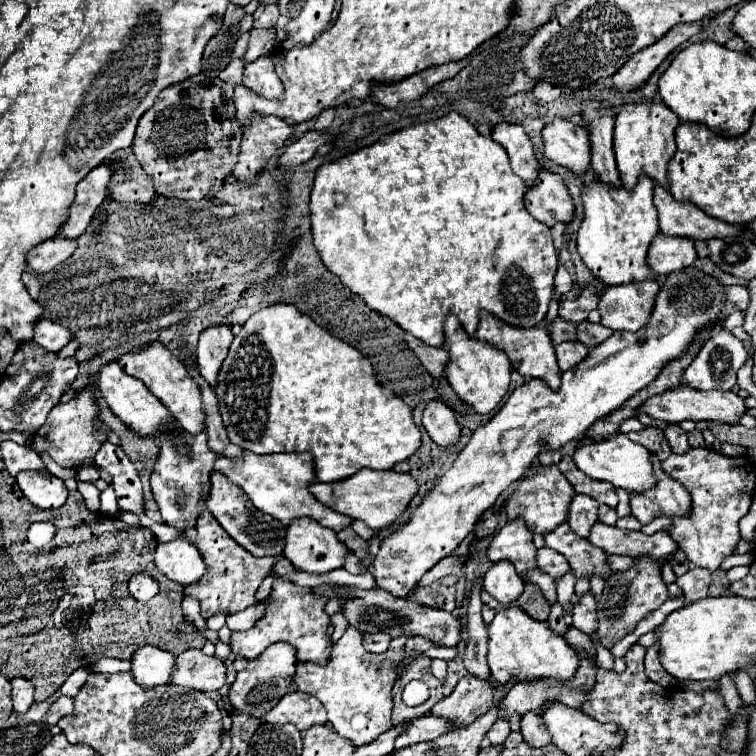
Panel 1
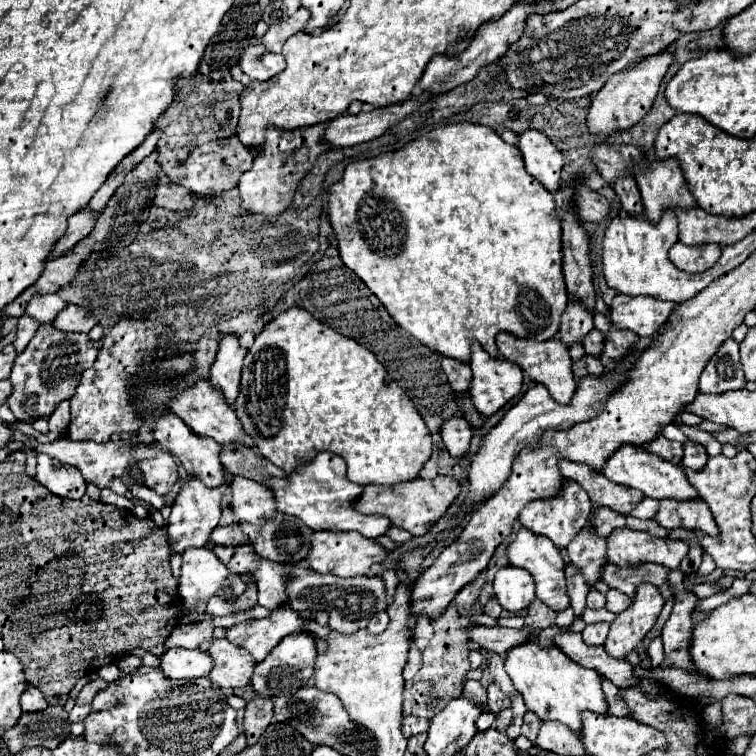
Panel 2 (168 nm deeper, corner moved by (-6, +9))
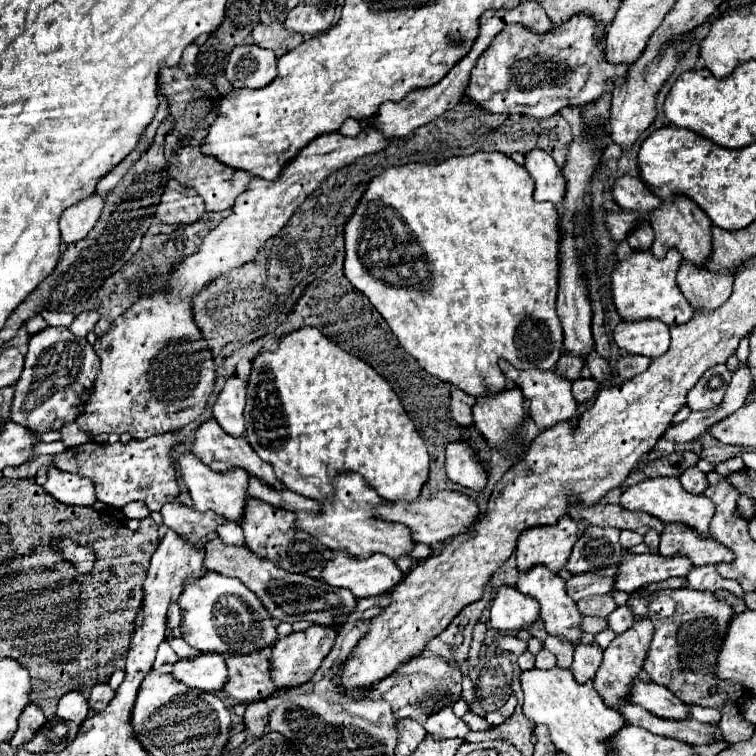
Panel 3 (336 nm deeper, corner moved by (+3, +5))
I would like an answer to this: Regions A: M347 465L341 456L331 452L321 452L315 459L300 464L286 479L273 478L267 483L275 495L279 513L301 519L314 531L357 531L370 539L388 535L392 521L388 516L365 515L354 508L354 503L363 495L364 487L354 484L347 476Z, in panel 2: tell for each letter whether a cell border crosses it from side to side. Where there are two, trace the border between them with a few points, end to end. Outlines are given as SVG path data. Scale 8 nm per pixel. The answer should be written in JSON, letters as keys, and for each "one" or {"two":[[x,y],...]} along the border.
{"A":"one"}

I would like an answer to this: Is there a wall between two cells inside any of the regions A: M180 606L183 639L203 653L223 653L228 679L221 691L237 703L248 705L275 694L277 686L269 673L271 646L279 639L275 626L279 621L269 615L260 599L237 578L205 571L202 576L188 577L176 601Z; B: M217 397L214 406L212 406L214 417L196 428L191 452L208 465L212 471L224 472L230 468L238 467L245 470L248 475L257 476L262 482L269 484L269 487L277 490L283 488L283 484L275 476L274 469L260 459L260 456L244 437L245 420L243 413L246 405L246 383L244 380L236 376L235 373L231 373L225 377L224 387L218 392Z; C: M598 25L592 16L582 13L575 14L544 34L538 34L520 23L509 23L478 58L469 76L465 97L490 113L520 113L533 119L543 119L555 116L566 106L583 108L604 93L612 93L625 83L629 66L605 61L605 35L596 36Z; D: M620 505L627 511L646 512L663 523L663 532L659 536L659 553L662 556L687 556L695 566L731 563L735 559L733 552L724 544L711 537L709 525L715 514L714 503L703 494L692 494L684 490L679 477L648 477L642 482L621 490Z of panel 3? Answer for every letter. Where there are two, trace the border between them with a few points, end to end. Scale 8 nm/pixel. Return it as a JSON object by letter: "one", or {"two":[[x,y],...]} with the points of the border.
{"A":{"two":[[269,648],[266,646],[252,653],[224,654]]},"B":{"two":[[214,417],[215,421],[229,434],[243,437]]},"C":"one","D":{"two":[[663,523],[683,522],[698,534],[706,538],[710,537]]}}

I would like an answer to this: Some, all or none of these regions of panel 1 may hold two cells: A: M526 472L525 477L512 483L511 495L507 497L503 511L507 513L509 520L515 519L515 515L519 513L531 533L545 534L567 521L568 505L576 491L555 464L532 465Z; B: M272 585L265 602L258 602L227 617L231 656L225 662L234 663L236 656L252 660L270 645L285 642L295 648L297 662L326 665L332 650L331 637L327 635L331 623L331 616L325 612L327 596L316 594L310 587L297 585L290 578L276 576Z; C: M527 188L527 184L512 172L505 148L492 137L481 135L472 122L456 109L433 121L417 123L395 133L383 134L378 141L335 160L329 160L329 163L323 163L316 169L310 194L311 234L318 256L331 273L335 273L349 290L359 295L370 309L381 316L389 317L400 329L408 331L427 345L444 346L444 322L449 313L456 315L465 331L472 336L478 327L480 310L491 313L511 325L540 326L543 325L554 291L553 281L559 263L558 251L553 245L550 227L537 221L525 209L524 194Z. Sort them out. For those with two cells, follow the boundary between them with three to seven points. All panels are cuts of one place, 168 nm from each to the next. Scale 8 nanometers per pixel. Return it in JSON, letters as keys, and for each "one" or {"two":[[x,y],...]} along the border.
{"A":"one","B":{"two":[[264,602],[263,613],[251,626],[245,630],[232,631],[230,633]]},"C":"one"}

